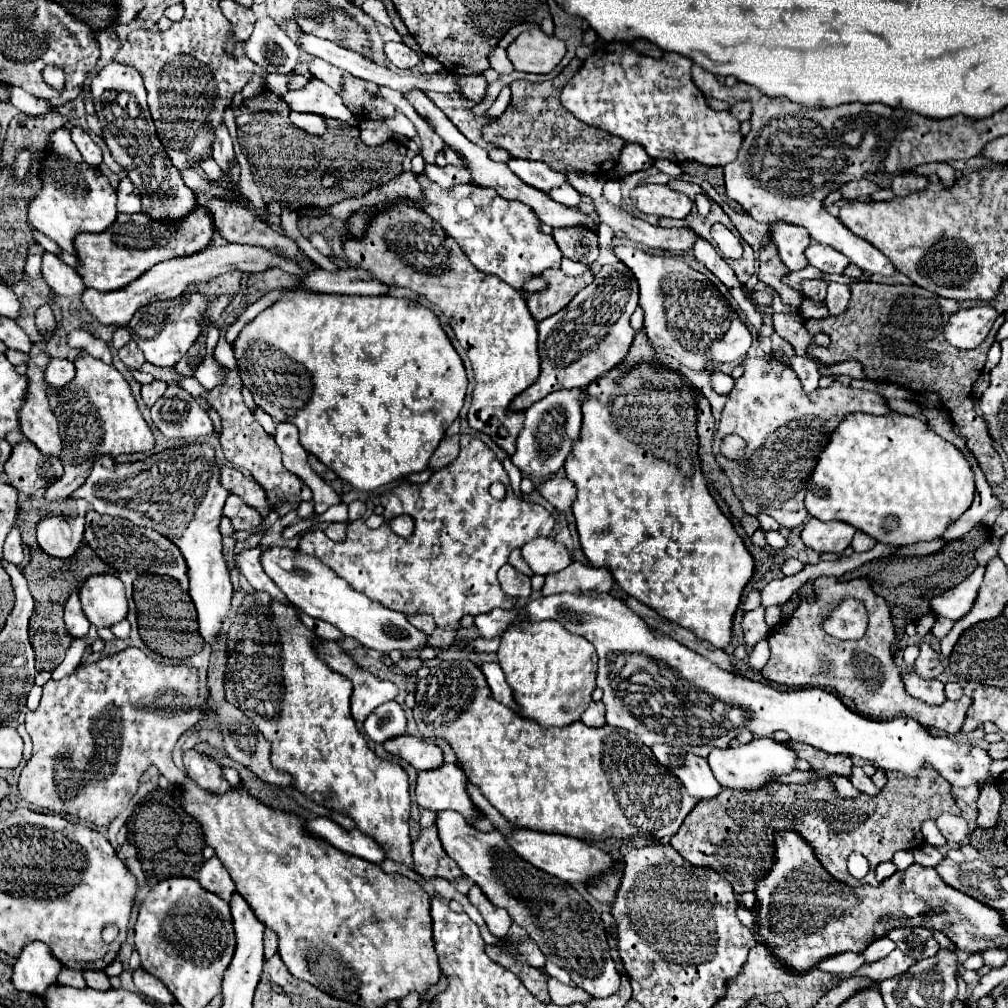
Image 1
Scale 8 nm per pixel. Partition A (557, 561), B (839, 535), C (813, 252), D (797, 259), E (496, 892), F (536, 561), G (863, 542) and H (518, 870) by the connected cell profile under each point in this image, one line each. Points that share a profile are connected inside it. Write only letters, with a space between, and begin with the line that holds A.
A F
B
C
D
E H
G

